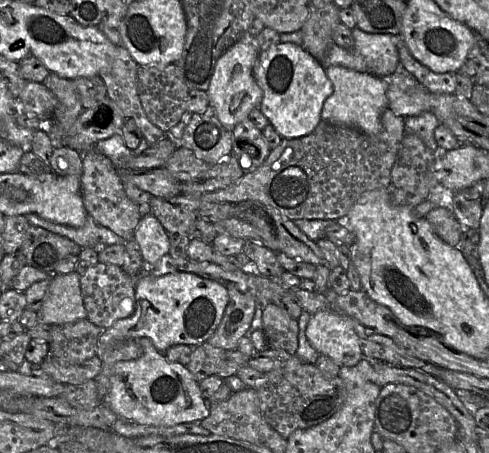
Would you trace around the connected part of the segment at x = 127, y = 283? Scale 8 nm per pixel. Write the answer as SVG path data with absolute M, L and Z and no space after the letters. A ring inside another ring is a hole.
M98 262L80 275L80 288L87 319L103 330L134 312L135 284L119 266Z

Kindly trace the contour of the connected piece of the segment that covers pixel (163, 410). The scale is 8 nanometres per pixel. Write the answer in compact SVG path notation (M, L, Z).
M149 338L134 339L142 348L142 356L135 360L119 361L112 369L110 388L106 404L118 417L137 424L149 426L174 426L177 424L199 423L209 415L209 405L202 397L199 383L187 368L168 361Z

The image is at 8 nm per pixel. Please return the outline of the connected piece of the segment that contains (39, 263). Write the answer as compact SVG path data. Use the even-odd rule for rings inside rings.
M30 225L20 250L26 257L26 264L53 274L55 266L69 255L78 256L82 248L67 237L50 232L42 227Z

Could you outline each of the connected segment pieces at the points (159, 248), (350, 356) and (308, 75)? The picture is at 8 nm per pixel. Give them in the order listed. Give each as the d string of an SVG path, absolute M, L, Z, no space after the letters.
M154 215L141 218L133 240L137 243L146 265L154 265L168 258L168 233Z
M325 310L316 312L307 324L306 337L319 354L329 357L339 367L355 366L363 358L348 315Z
M279 43L260 52L258 85L262 90L259 110L283 139L311 134L322 121L325 100L333 93L326 69L300 45Z

